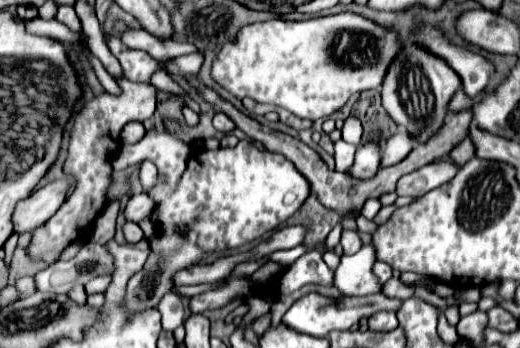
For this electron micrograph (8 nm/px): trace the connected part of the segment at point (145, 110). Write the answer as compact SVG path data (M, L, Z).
M115 78L121 94L113 96L109 92L97 94L91 102L85 102L81 110L73 118L73 126L69 130L69 146L63 162L63 172L75 180L73 194L67 196L61 210L55 212L55 216L41 228L37 228L31 236L31 242L27 246L27 254L33 262L45 262L53 264L59 260L61 252L73 244L75 240L87 238L89 230L93 226L93 220L107 204L107 190L111 186L111 156L121 146L121 130L127 122L141 120L153 116L155 112L155 100L157 100L157 88L153 84L141 84L131 82L123 78Z

